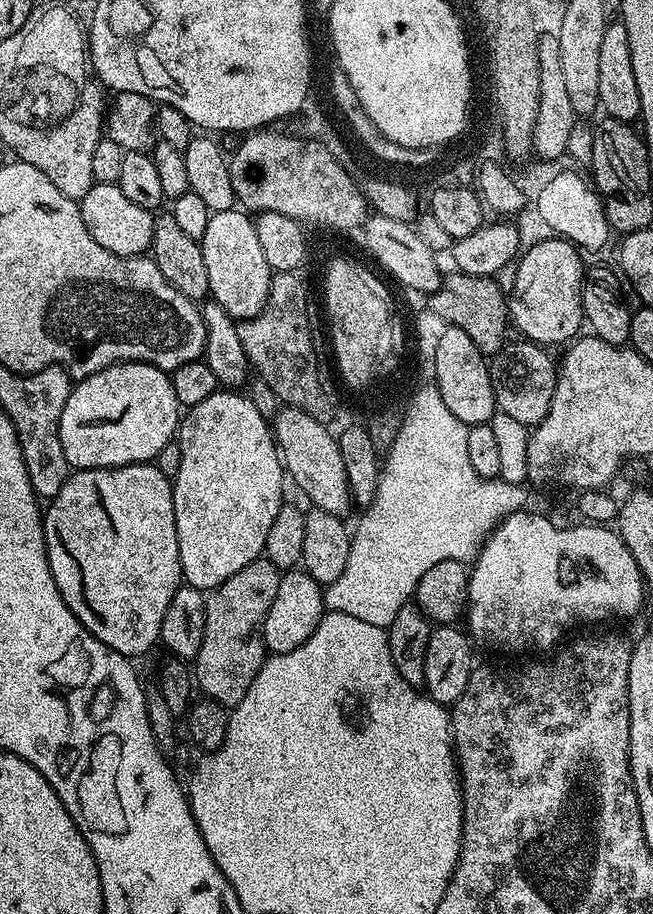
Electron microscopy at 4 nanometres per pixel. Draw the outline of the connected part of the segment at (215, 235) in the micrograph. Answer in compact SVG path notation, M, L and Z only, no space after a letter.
M231 208L225 212L213 212L210 222L206 222L206 234L202 234L200 249L202 258L206 258L206 270L210 273L210 296L215 303L226 310L232 319L239 322L254 318L262 310L268 297L273 270L262 254L262 242L258 242L258 230L255 219L247 211Z

